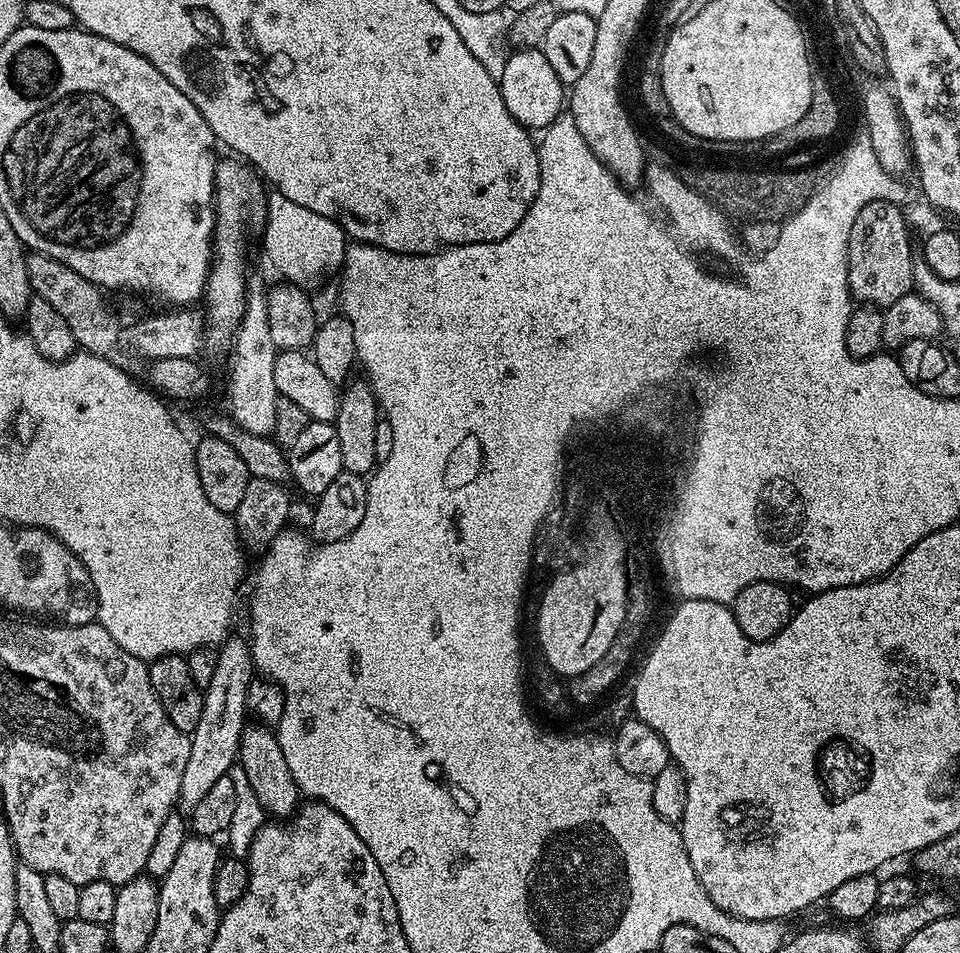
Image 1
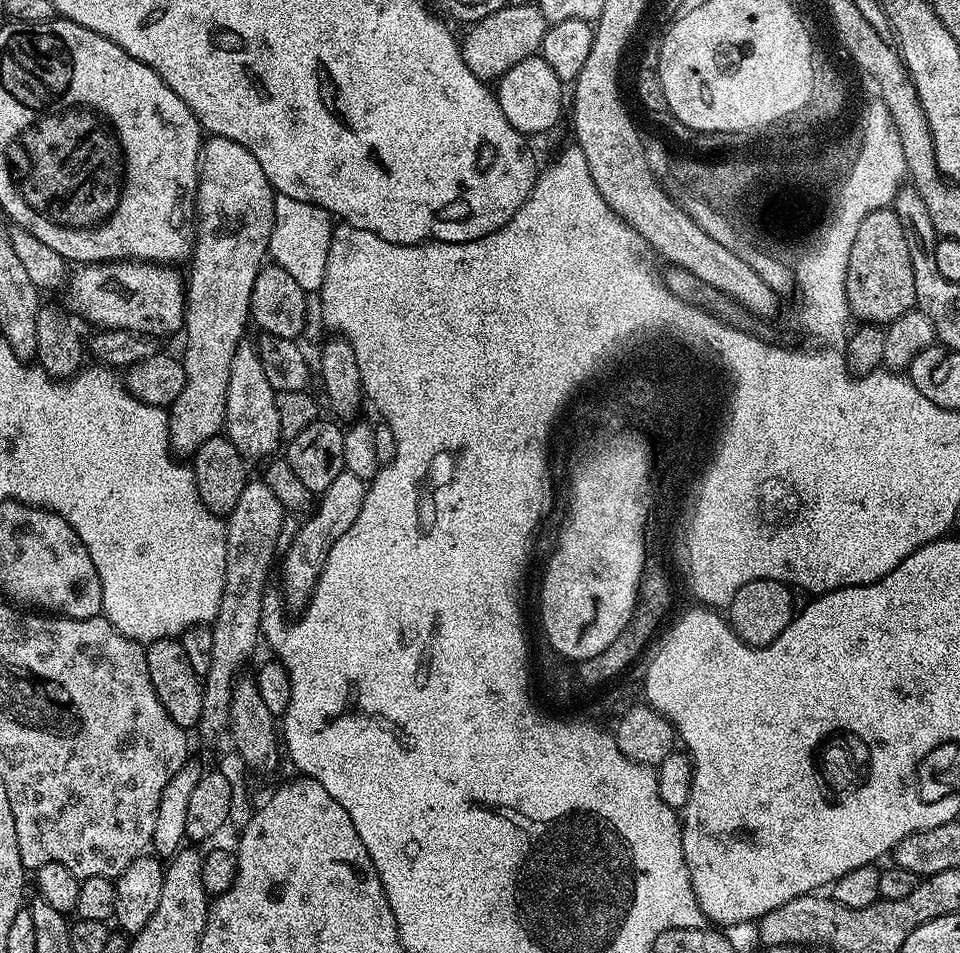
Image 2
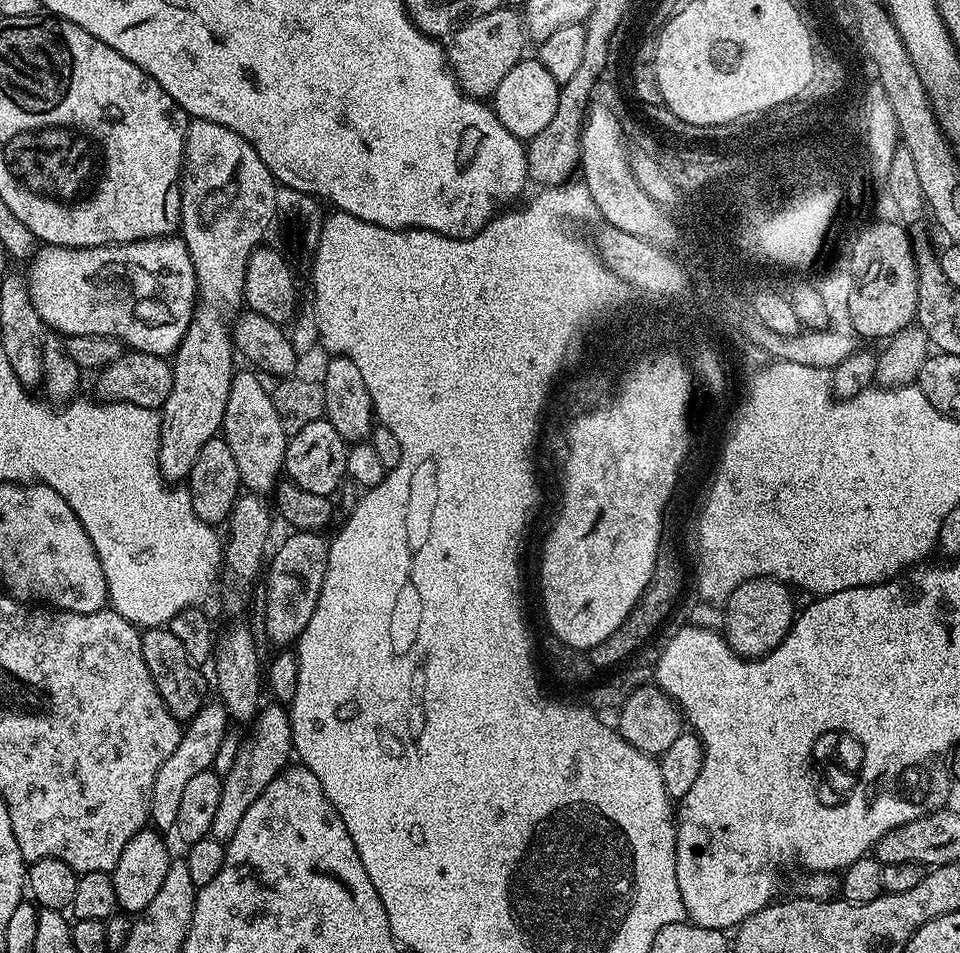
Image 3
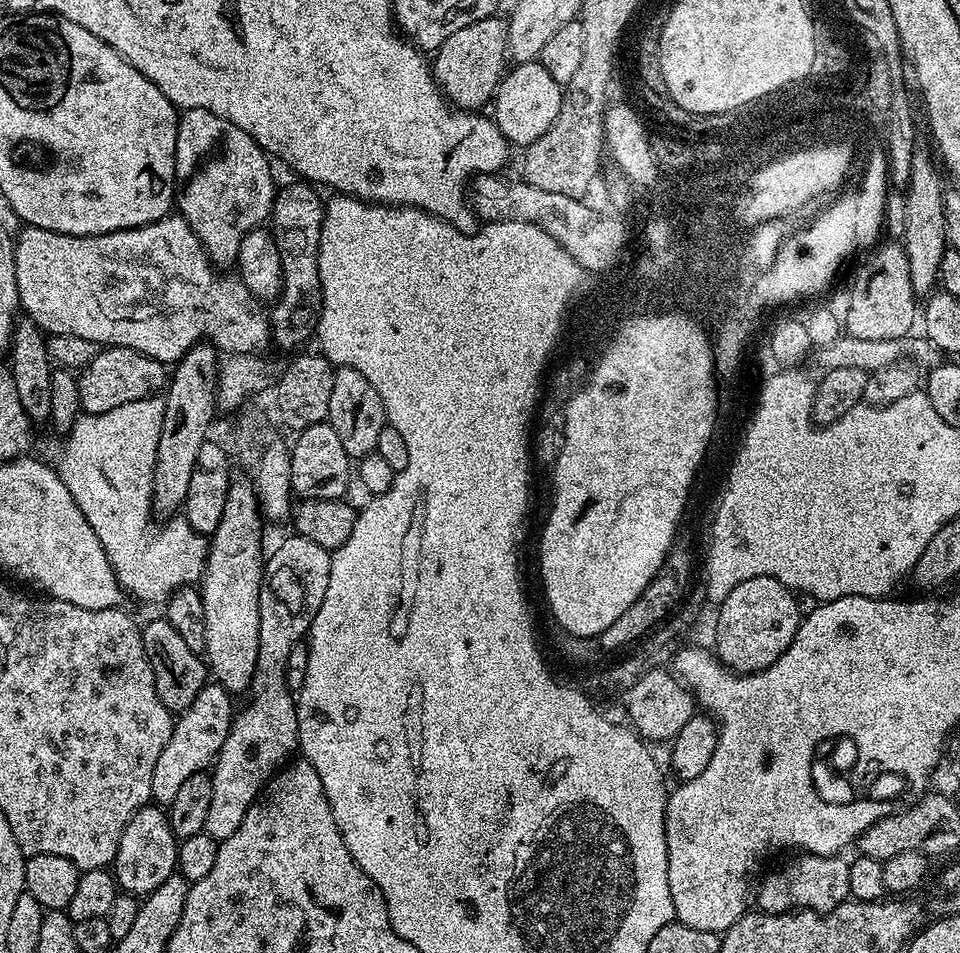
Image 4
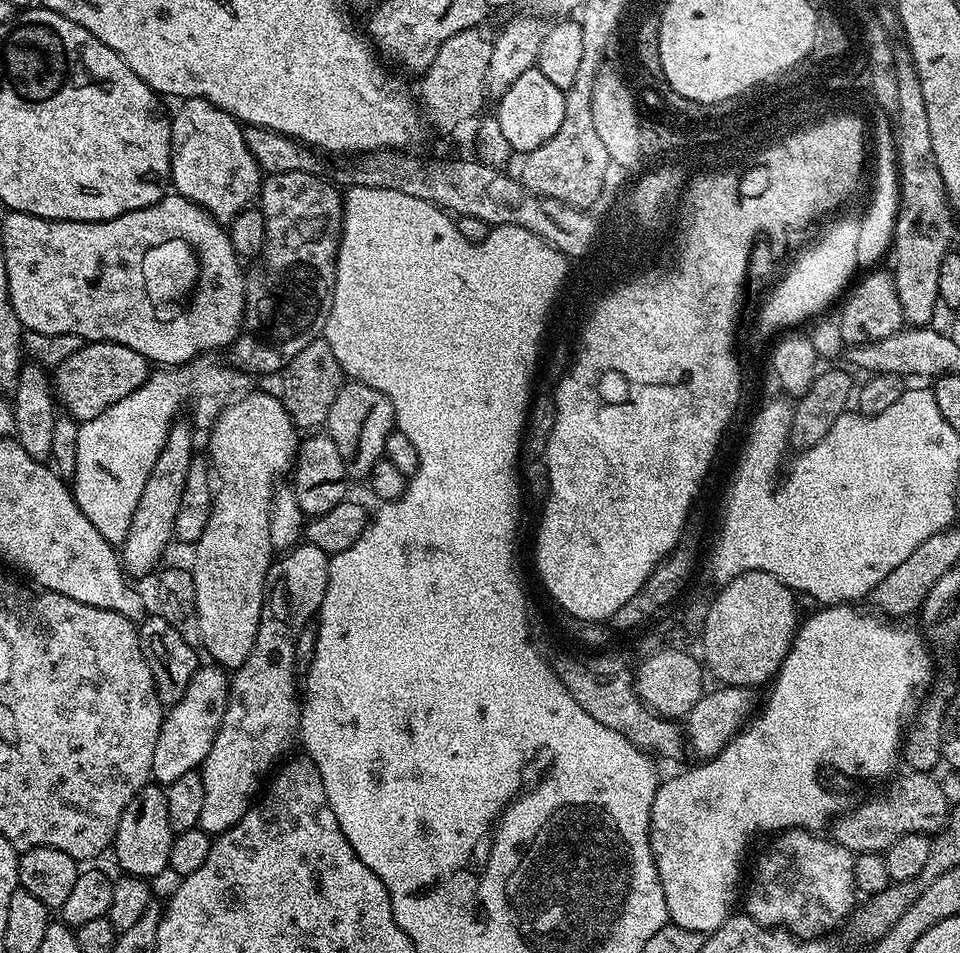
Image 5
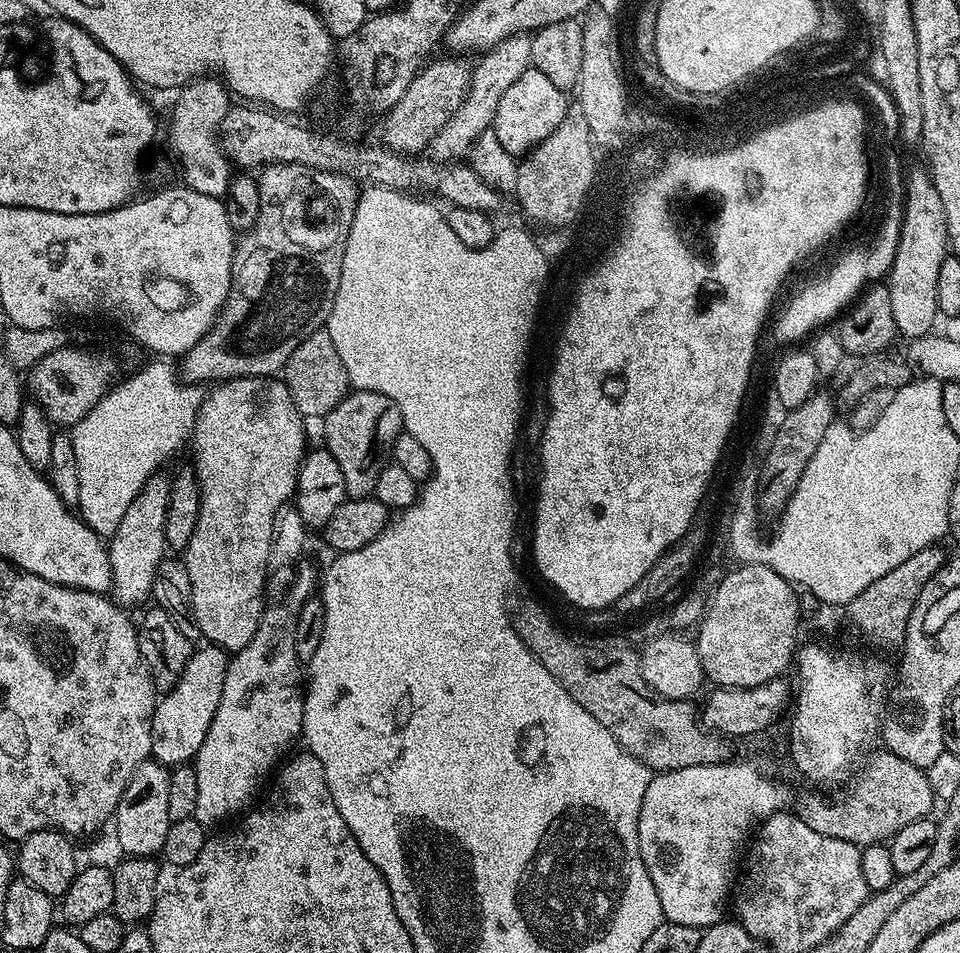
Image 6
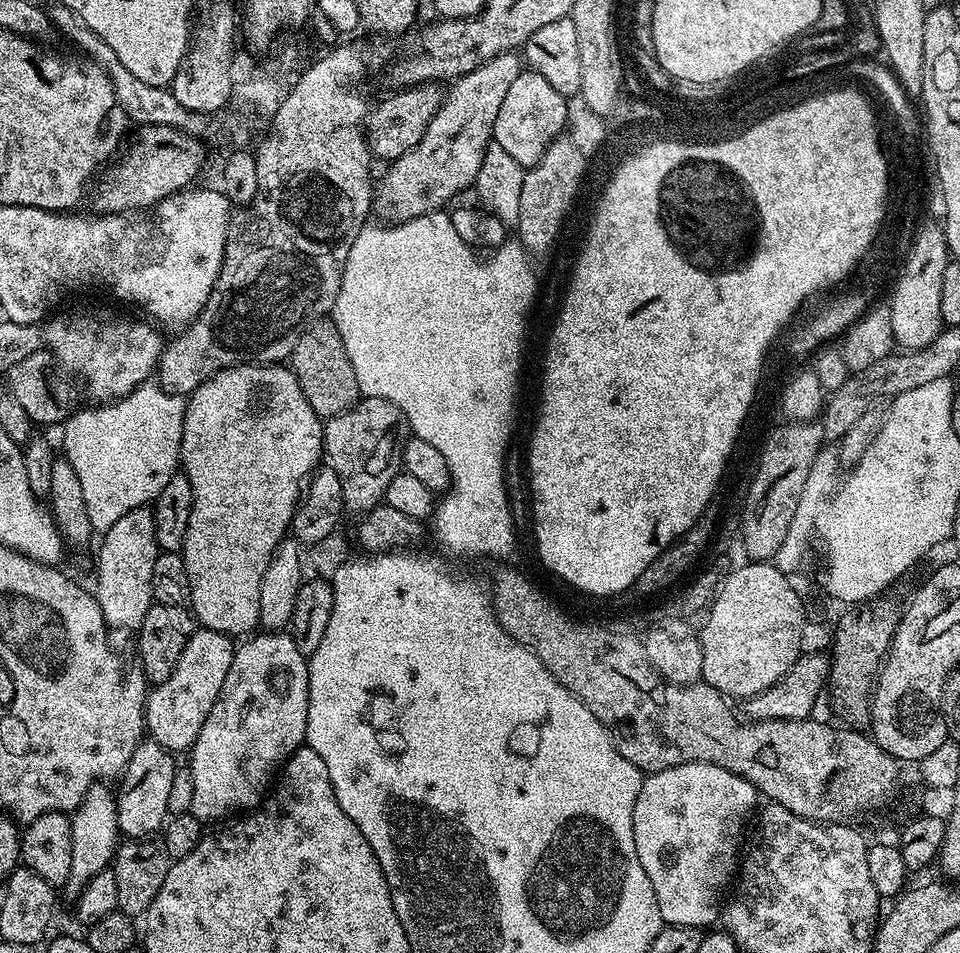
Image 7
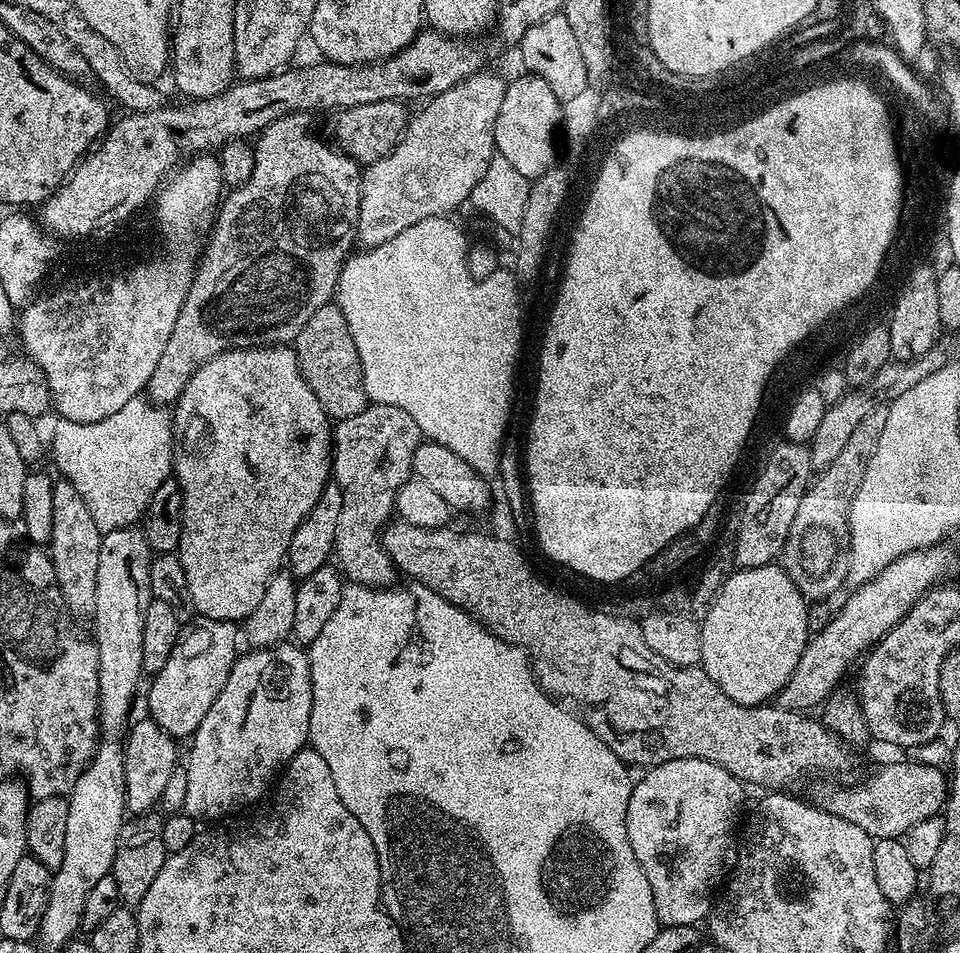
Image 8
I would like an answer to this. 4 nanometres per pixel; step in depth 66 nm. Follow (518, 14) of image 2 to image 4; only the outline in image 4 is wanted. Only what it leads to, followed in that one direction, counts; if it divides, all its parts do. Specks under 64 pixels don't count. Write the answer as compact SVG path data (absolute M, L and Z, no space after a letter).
M499 15L487 16L478 22L470 22L470 26L462 26L462 30L450 34L450 38L446 38L446 42L436 49L436 61L433 59L430 67L449 105L460 110L480 110L487 100L489 103L495 97L496 87L506 71L504 62L509 59L507 34L507 19Z

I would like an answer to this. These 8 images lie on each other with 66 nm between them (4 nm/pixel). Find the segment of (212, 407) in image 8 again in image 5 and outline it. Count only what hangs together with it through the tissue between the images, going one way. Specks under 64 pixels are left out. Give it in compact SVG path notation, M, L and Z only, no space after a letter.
M249 391L235 399L215 420L211 421L212 433L208 436L207 459L218 481L212 497L210 522L202 530L202 538L194 545L190 571L194 578L194 598L198 602L200 644L211 659L225 670L241 668L254 650L260 625L264 594L268 584L268 570L274 563L274 549L270 542L270 510L272 497L278 491L280 479L293 471L298 451L298 429L279 395Z

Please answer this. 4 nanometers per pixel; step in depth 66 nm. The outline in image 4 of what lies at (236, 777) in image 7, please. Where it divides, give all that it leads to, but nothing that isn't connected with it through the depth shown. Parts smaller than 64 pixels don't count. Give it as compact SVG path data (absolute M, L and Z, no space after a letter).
M289 534L267 557L264 580L260 583L258 662L248 705L235 713L230 734L226 734L226 742L222 742L222 750L210 772L214 798L210 798L210 814L204 831L217 842L230 838L242 826L246 810L256 803L265 784L281 771L283 760L297 751L300 743L297 697L286 682L286 662L290 650L307 637L326 598L331 573L332 552L318 546L318 542L310 542L310 538L295 534Z

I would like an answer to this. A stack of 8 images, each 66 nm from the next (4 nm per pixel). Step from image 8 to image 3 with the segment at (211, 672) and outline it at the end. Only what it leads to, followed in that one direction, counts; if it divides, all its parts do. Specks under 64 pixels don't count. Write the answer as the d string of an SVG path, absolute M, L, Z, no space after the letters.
M205 703L204 707L198 710L196 717L187 721L178 742L178 750L174 750L170 758L166 758L166 762L158 770L158 778L154 778L154 790L150 794L150 810L152 811L150 820L157 829L175 829L186 782L190 782L194 774L215 765L216 755L220 752L220 743L224 740L224 731L227 730L228 724L230 725L230 717L223 703L215 703Z

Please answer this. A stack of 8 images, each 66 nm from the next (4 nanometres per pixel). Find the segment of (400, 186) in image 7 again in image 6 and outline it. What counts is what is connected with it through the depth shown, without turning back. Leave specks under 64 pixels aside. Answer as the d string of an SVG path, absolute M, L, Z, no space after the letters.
M524 34L511 36L500 42L497 47L489 49L479 60L480 64L477 63L473 67L471 90L467 98L464 99L459 111L451 116L443 130L432 139L430 152L437 161L456 162L463 159L477 137L491 128L506 90L531 67L532 39Z

